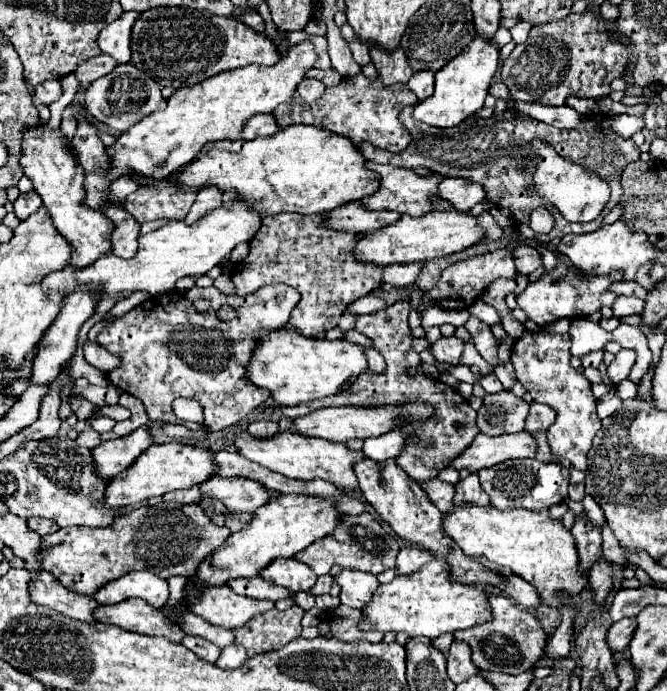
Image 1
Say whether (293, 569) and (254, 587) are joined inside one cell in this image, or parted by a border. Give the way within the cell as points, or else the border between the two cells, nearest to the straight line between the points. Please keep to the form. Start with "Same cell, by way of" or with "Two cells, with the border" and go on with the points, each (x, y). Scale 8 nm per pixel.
Two cells, with the border (260, 575), (264, 580), (268, 580), (274, 585), (282, 587), (282, 589), (287, 589), (294, 595)

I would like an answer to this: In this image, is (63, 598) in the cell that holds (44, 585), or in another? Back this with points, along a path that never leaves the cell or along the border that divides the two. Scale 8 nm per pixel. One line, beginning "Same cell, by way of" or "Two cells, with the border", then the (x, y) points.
Same cell, by way of (55, 587)

